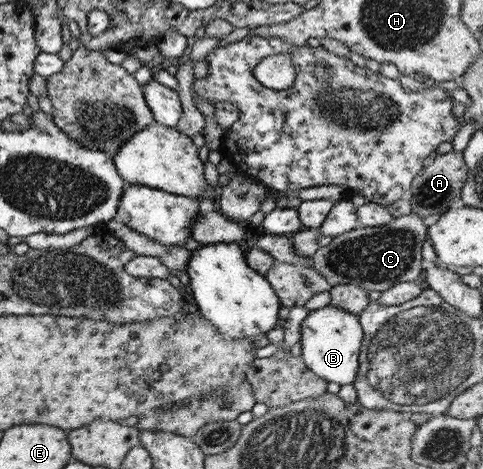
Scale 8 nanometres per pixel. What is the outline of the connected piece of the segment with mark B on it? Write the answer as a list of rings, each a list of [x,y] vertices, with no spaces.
[[[331,304],[311,310],[299,326],[300,358],[305,367],[326,382],[351,384],[358,370],[358,349],[363,334],[358,316]]]

